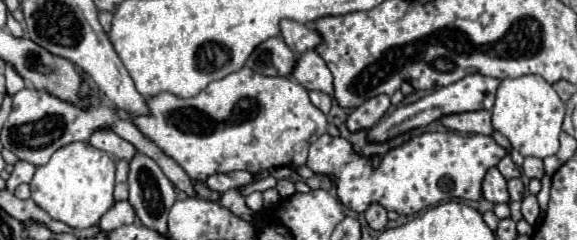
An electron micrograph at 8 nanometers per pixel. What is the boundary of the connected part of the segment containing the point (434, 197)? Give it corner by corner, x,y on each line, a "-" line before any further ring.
423,132
419,136
413,136
409,142
401,144
397,148
391,148
383,156
381,164
377,168
373,168
371,158
359,156
345,138
341,138
341,136
331,138
329,134
323,134
317,142
311,144
307,166
313,172
333,172
339,180
337,196
339,196
341,204
355,212
365,212
371,204
381,204
385,210
393,210
403,216
413,216
429,206
437,206
439,202
447,202
451,198
479,200
483,196
481,182
485,178
485,172
491,166
497,166
501,156
505,156
505,150
491,136
457,134
457,132

